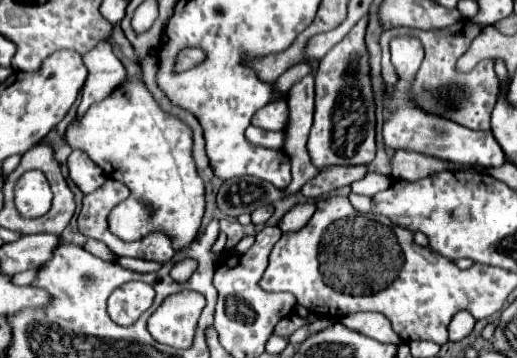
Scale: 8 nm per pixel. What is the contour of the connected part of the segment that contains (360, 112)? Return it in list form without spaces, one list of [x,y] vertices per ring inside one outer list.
[[[363,17],[349,35],[319,61],[315,73],[315,121],[309,133],[307,151],[311,163],[319,169],[331,165],[367,165],[375,159],[377,119],[365,29],[367,17]]]

